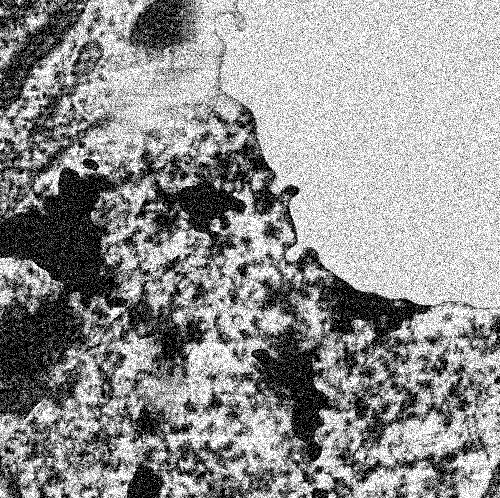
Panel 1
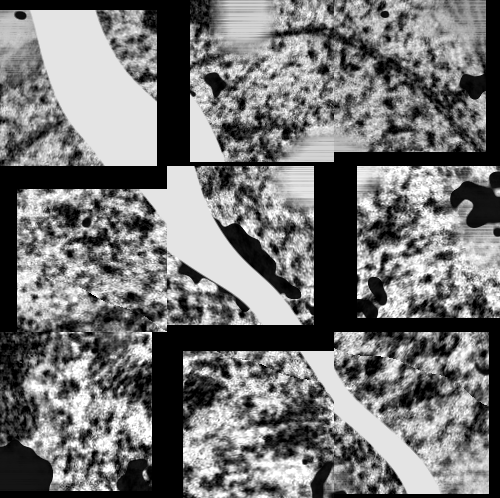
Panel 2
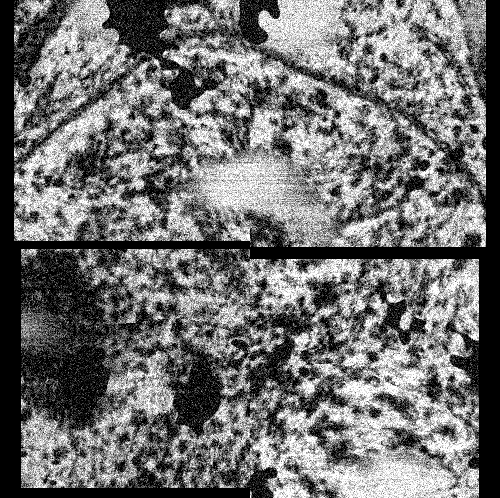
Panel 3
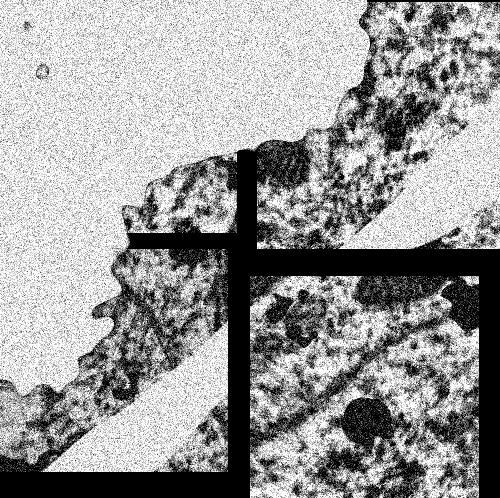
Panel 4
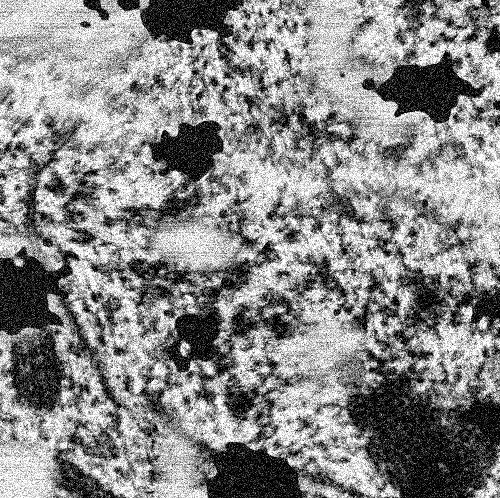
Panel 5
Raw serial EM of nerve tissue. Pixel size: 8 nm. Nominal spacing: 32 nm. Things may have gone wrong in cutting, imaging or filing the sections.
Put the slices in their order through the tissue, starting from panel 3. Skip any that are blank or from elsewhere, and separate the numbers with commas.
3, 5, 1, 4, 2

